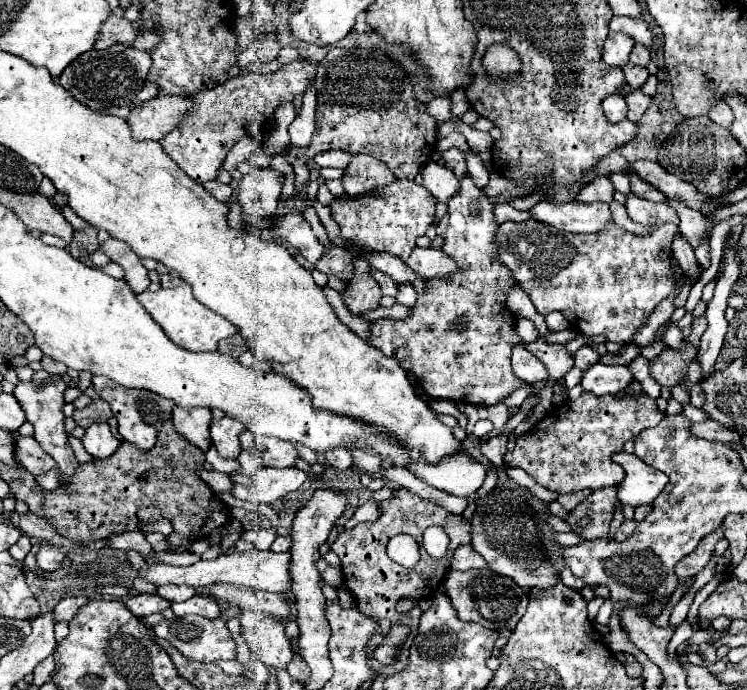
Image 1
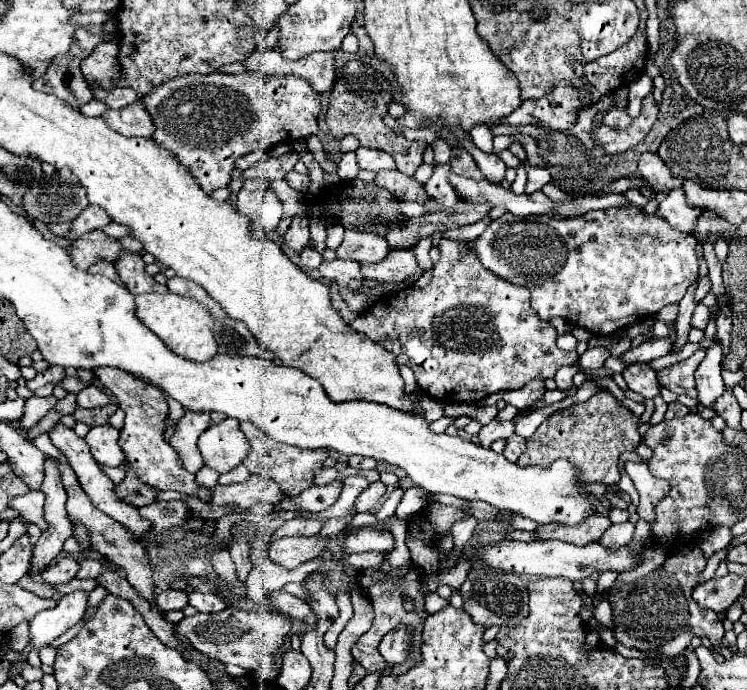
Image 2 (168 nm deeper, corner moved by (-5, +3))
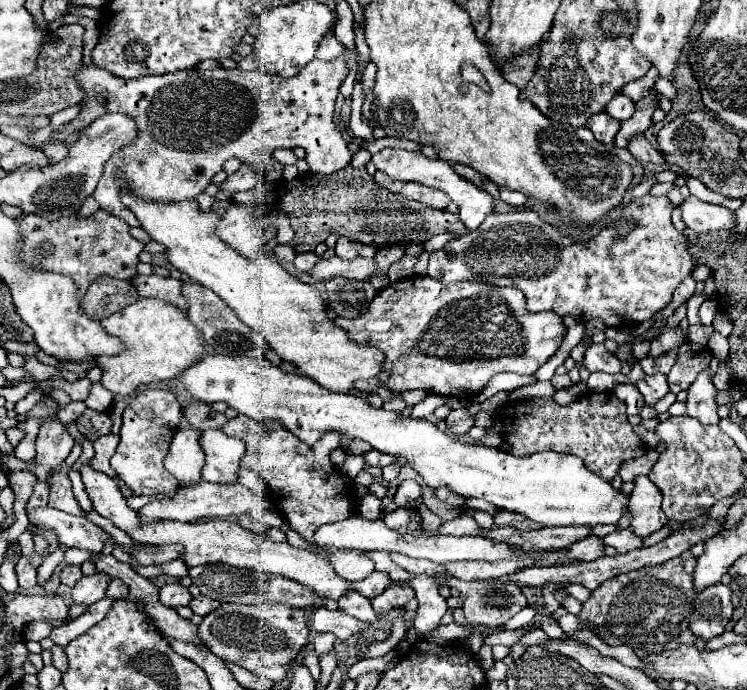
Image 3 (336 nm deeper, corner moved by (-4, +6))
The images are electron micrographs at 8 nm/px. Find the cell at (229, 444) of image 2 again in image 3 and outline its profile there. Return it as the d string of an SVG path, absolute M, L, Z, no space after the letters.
M206 429L200 441L206 453L206 465L202 479L220 485L232 485L238 481L240 461L244 457L244 441L224 437L220 429Z

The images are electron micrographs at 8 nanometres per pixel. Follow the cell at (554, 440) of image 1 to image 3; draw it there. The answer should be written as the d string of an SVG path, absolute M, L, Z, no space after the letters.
M588 391L580 397L580 401L572 401L564 407L552 397L526 397L500 407L496 417L502 423L502 439L508 443L512 455L526 457L538 451L570 453L580 457L590 471L598 473L606 481L612 481L618 475L618 469L624 461L638 459L646 453L642 439L628 423L626 403L620 401L612 391Z

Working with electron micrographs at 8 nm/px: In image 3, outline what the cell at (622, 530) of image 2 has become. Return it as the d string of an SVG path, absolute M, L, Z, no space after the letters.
M586 537L586 539L570 545L566 557L570 561L594 561L600 555L604 555L602 549L604 549L604 543L600 537Z

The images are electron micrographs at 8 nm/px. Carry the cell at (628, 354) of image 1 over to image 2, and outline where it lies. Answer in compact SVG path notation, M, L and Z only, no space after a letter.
M653 338L653 340L645 340L643 344L627 350L625 354L621 354L623 364L633 364L633 362L651 362L655 358L661 358L665 354L669 354L671 350L671 340L669 338Z

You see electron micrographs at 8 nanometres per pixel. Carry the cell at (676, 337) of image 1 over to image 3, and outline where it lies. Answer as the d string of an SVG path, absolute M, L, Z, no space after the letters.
M718 331L712 333L712 337L710 337L710 341L708 341L708 347L710 347L710 351L714 353L716 359L724 361L724 359L728 357L728 349L730 349L730 347L728 347L728 339L722 337Z

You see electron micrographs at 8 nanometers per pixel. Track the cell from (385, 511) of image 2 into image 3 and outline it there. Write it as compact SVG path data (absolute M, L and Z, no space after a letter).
M405 480L400 483L396 495L394 495L394 501L400 505L400 507L420 507L422 503L422 493L420 493L420 483L414 480Z

